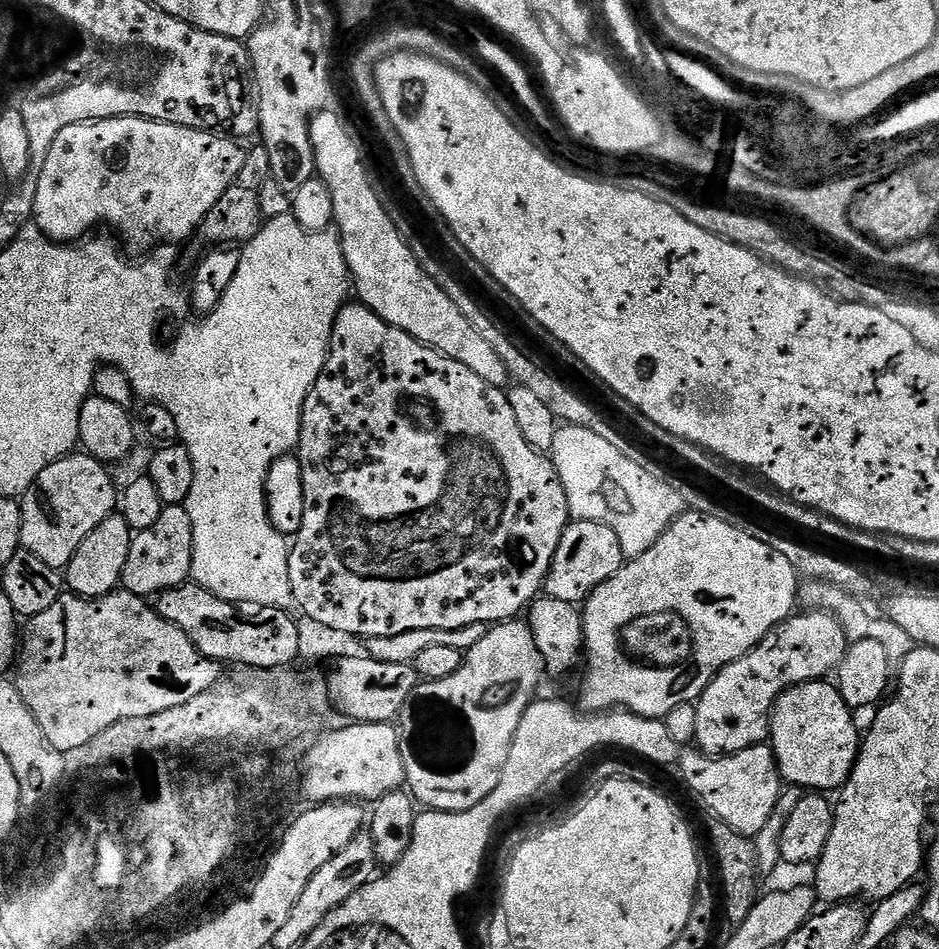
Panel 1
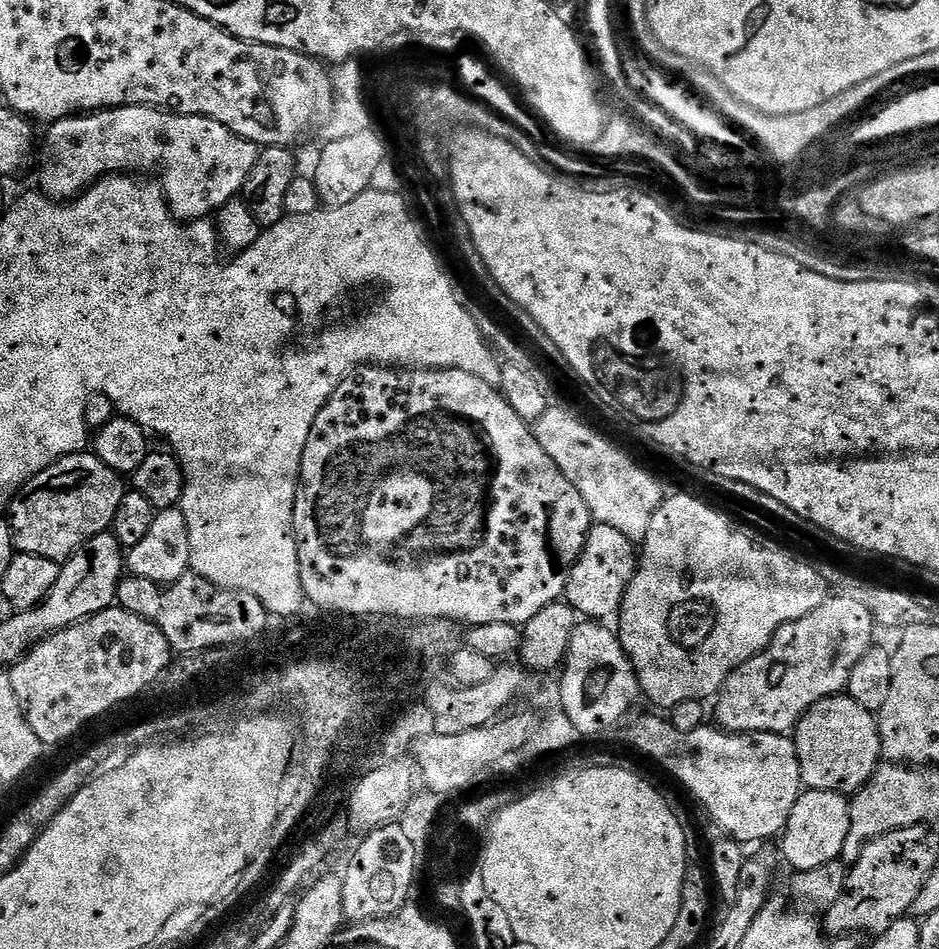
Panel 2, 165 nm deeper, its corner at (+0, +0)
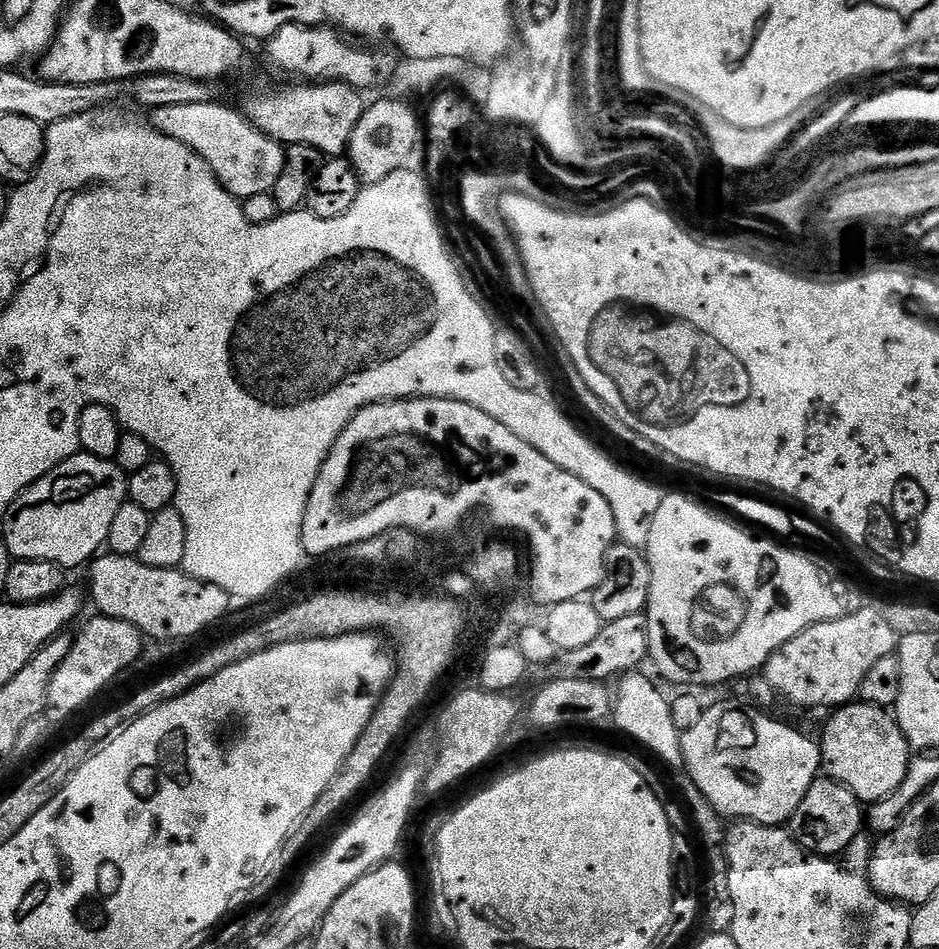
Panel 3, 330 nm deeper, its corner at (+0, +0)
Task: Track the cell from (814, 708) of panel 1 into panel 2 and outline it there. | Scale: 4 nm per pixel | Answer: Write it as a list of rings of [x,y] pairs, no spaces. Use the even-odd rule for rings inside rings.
[[[846,694],[831,696],[814,706],[794,729],[800,763],[800,783],[805,789],[855,794],[868,783],[880,764],[880,726],[870,710]]]

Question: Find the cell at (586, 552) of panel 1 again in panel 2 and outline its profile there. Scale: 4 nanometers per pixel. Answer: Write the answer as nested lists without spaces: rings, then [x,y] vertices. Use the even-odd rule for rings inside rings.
[[[593,523],[592,528],[588,531],[586,542],[582,546],[580,557],[574,562],[568,575],[568,584],[564,588],[563,599],[570,605],[573,612],[581,617],[592,622],[608,622],[611,616],[613,619],[620,611],[626,590],[636,573],[637,563],[637,545],[630,538],[626,538],[626,534],[622,534],[622,530],[614,530],[614,526]]]

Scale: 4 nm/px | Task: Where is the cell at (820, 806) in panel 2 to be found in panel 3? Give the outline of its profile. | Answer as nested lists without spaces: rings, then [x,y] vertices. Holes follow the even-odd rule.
[[[818,778],[810,786],[810,790],[806,790],[802,806],[798,806],[798,810],[793,814],[790,831],[792,837],[807,852],[812,852],[815,856],[836,858],[848,849],[856,836],[861,835],[865,820],[865,809],[849,788],[842,786],[837,780]]]

